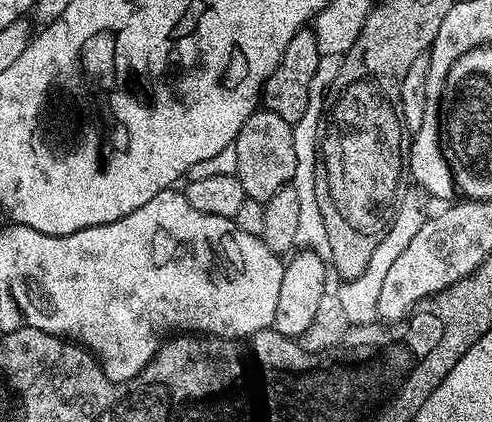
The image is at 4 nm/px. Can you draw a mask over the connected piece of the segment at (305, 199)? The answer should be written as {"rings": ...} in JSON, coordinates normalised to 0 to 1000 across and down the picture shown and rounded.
{"rings":[[[669,128],[650,130],[642,178],[630,199],[628,244],[620,256],[620,273],[604,291],[593,296],[596,346],[602,363],[604,398],[598,400],[593,441],[604,453],[606,474],[606,521],[602,581],[610,590],[632,592],[659,611],[671,609],[669,564],[663,557],[659,521],[652,514],[652,498],[644,481],[642,455],[642,398],[648,386],[648,322],[654,310],[657,261],[663,251],[663,235],[669,209],[677,192],[685,190],[687,173],[699,152],[699,130]]]}

